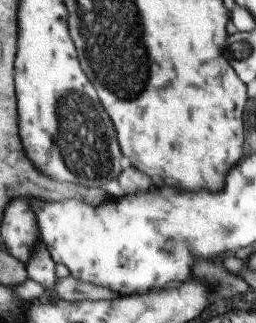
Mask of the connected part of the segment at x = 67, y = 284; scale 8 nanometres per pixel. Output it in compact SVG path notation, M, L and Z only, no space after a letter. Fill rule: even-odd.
M71 274L56 281L55 292L60 299L73 303L79 300L111 300L118 296L115 291L108 290L108 287L82 282Z

